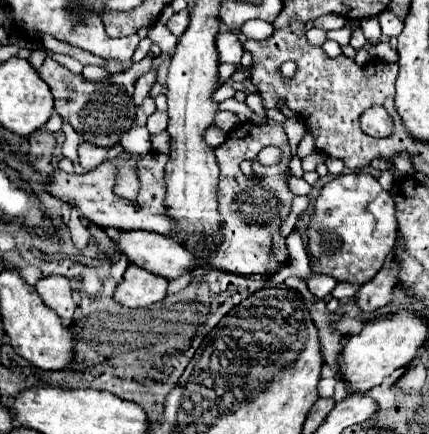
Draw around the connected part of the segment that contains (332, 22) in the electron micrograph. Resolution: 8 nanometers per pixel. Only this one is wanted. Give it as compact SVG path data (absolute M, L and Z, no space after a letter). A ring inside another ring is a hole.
M318 16L318 20L312 20L314 26L322 28L322 30L338 30L346 24L346 20L342 20L342 16Z

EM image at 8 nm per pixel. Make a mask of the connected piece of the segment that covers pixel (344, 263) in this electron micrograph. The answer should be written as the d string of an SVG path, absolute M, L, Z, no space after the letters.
M362 170L342 174L334 180L330 180L320 190L320 194L314 202L314 214L310 216L308 236L310 236L310 252L316 260L312 264L314 272L328 274L340 282L366 284L384 266L388 254L392 254L396 240L398 240L398 224L394 220L394 200L390 196L390 192L386 192L372 174L362 172Z

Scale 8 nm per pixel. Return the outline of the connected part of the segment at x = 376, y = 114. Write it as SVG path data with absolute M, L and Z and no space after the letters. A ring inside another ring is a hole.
M374 106L362 114L362 128L370 136L388 136L392 134L392 118L382 106Z

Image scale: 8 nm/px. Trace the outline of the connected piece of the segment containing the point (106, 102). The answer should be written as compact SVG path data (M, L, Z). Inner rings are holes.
M147 54L144 60L132 64L130 70L122 74L114 74L108 82L102 84L88 82L82 78L82 74L72 74L50 56L46 56L38 74L50 86L54 96L54 108L62 116L62 120L72 124L72 128L78 134L82 134L86 142L92 142L96 146L114 146L120 142L122 134L134 126L134 118L136 118L136 106L132 102L134 82L138 76L146 74L151 69L153 60L152 55Z

